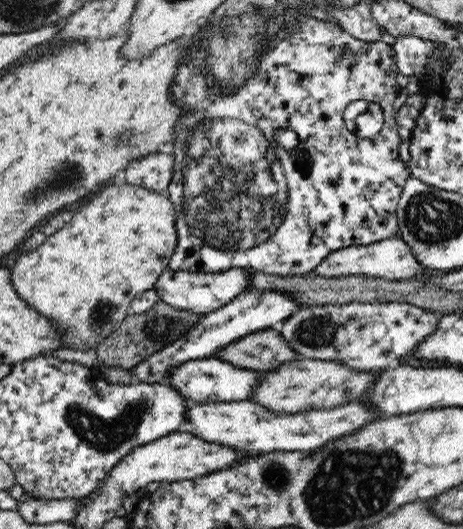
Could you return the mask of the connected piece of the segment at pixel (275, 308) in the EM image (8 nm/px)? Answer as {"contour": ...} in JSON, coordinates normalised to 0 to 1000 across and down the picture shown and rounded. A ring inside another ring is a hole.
{"contour":[[[594,550],[521,554],[486,578],[438,597],[428,614],[408,624],[391,643],[341,662],[294,694],[287,694],[292,711],[322,726],[341,724],[343,718],[356,715],[361,699],[369,699],[374,692],[395,688],[406,681],[460,675],[469,662],[477,662],[492,650],[536,635],[542,628],[603,616],[648,580],[641,569],[633,569],[629,561]]]}

